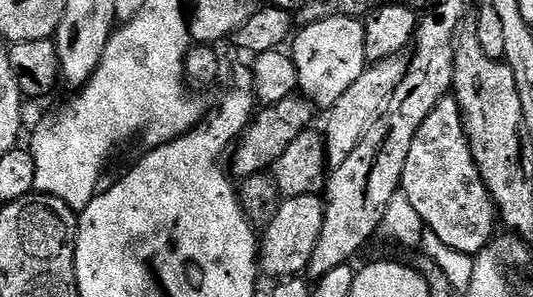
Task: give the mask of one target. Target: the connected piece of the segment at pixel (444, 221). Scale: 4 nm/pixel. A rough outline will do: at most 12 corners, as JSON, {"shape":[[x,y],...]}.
{"shape":[[457,101],[420,123],[400,192],[452,252],[491,244],[494,201]]}

